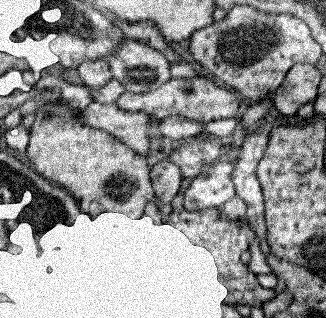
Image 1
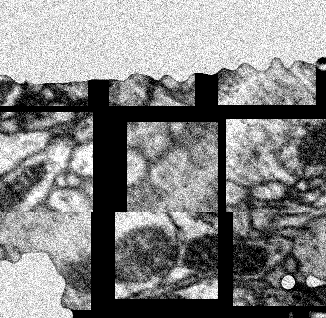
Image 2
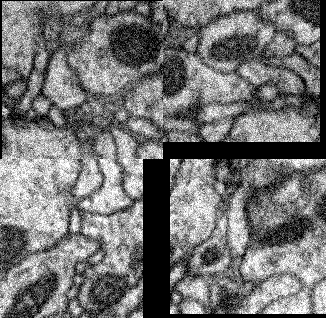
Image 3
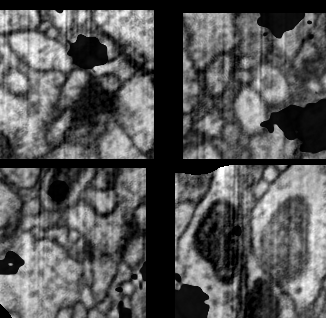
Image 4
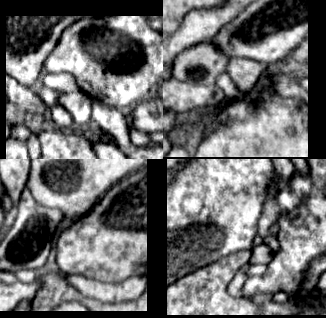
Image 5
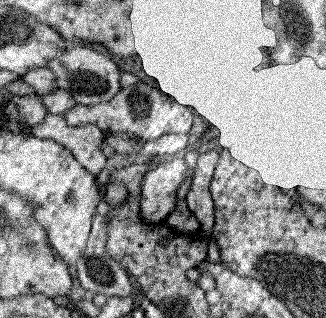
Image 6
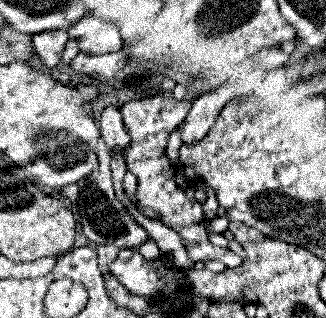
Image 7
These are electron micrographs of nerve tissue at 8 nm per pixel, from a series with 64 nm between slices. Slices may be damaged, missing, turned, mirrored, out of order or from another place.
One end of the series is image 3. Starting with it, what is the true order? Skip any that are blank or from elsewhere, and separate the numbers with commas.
3, 6, 1, 5, 7, 2, 4

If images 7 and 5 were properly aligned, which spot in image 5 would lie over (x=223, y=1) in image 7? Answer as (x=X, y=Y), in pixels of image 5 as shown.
(x=110, y=35)

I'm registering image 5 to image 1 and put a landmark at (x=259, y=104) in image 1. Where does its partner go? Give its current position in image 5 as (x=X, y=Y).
(x=108, y=113)

